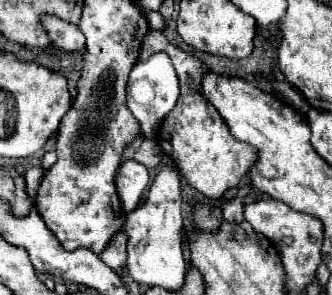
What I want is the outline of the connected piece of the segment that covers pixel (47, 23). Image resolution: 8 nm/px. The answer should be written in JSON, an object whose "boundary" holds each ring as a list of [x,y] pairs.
{"boundary":[[[44,16],[42,24],[48,30],[54,48],[62,48],[62,50],[70,50],[70,52],[84,50],[86,40],[84,40],[84,34],[78,30],[78,26],[64,22],[60,18],[52,18],[52,16]]]}

